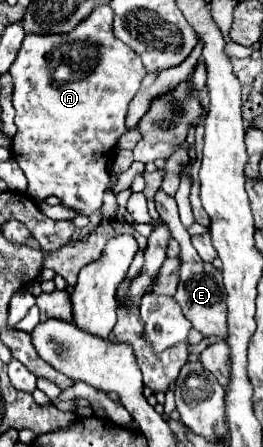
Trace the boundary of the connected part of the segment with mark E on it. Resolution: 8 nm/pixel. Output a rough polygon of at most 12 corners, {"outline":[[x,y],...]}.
{"outline":[[161,188],[159,216],[181,244],[175,300],[207,338],[227,336],[223,276],[199,258],[177,202]]}

